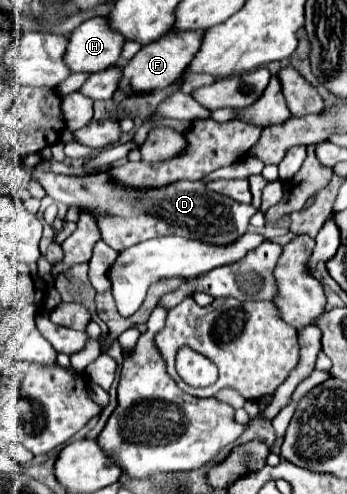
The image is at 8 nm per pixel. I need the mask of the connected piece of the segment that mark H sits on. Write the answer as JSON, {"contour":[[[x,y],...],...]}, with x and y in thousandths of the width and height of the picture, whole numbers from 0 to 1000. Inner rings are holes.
{"contour":[[[256,36],[193,77],[187,130],[222,146],[297,146],[343,126],[354,73],[308,53],[303,36]]]}

